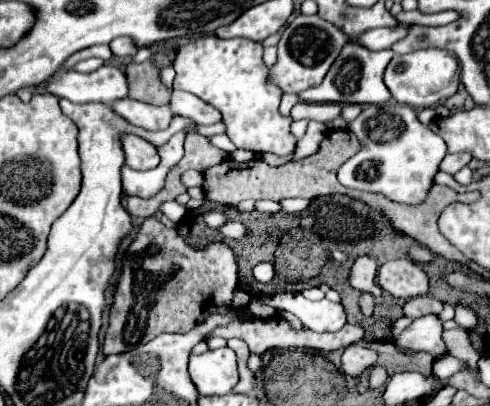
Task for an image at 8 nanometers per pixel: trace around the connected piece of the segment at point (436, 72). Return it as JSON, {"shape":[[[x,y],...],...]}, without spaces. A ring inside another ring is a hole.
{"shape":[[[417,50],[413,54],[395,54],[385,70],[385,86],[399,104],[413,108],[435,106],[441,98],[451,98],[459,86],[459,62],[447,50]]]}

